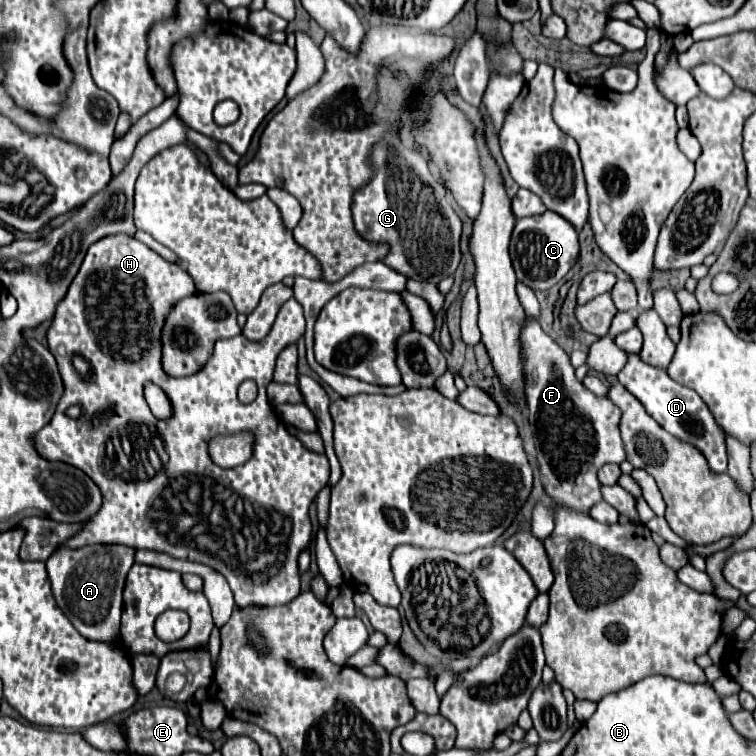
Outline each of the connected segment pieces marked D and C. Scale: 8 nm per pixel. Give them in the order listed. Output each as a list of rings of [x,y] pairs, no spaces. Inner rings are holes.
[[[628,353],[628,361],[624,365],[624,369],[618,373],[618,381],[620,385],[624,385],[636,399],[642,401],[642,405],[646,407],[646,411],[660,421],[660,425],[672,433],[674,437],[692,443],[694,447],[698,447],[702,451],[702,455],[706,457],[708,465],[712,471],[716,473],[724,473],[726,465],[728,465],[728,457],[726,457],[726,443],[724,443],[724,433],[720,431],[720,427],[716,425],[712,413],[708,411],[708,407],[704,405],[704,401],[700,399],[698,393],[694,393],[692,389],[676,383],[664,369],[660,367],[652,367],[648,363],[644,363],[640,359],[640,355],[632,355]]]
[[[544,211],[534,217],[524,217],[516,221],[510,241],[510,257],[520,283],[528,285],[532,291],[544,291],[556,285],[578,259],[578,233],[562,219],[558,213]]]

